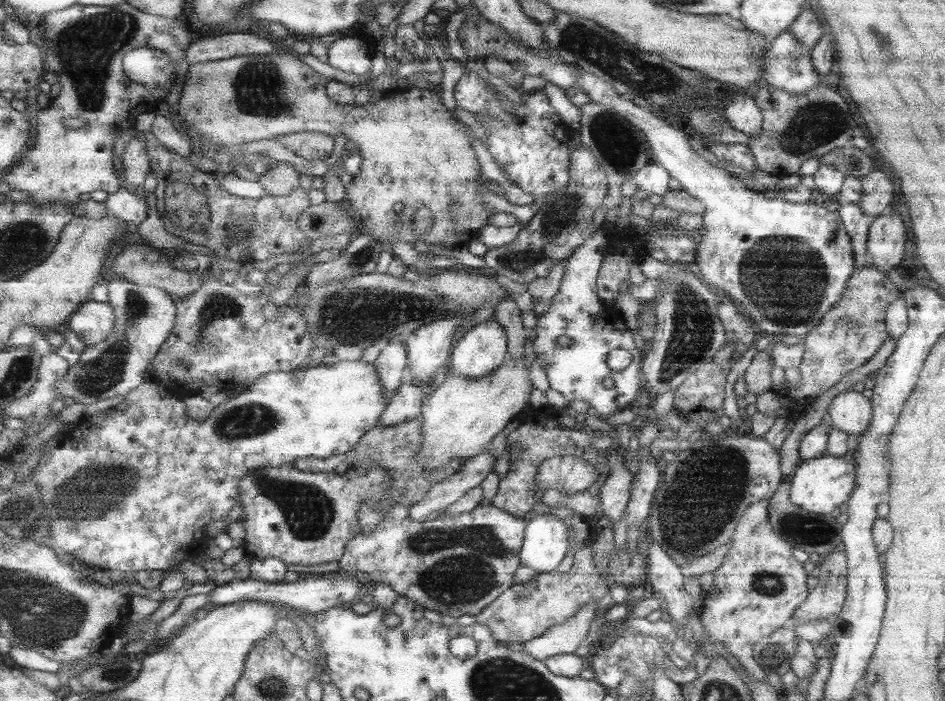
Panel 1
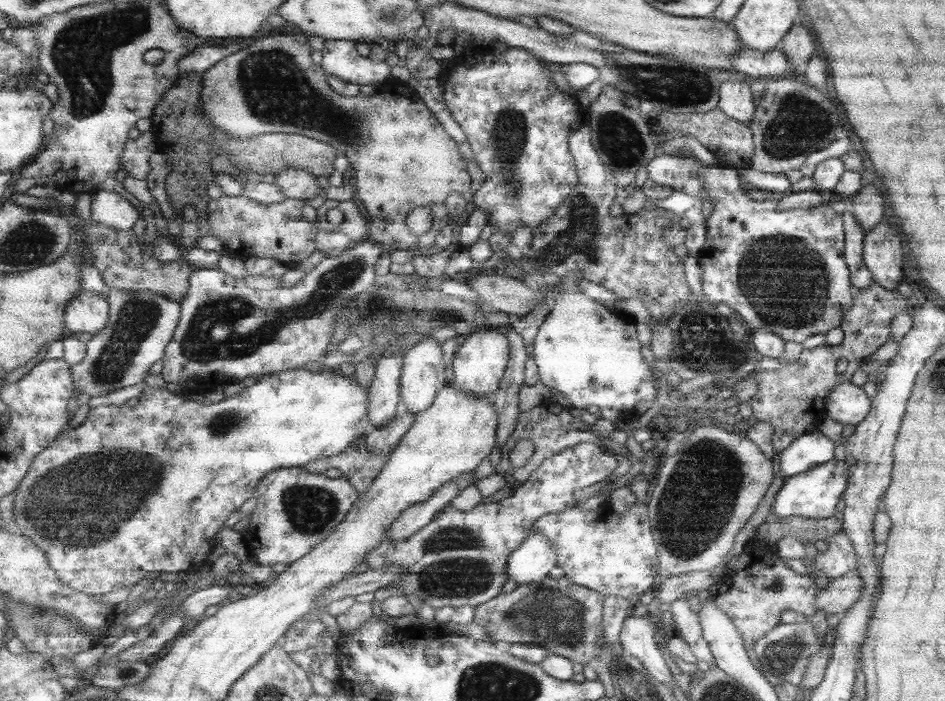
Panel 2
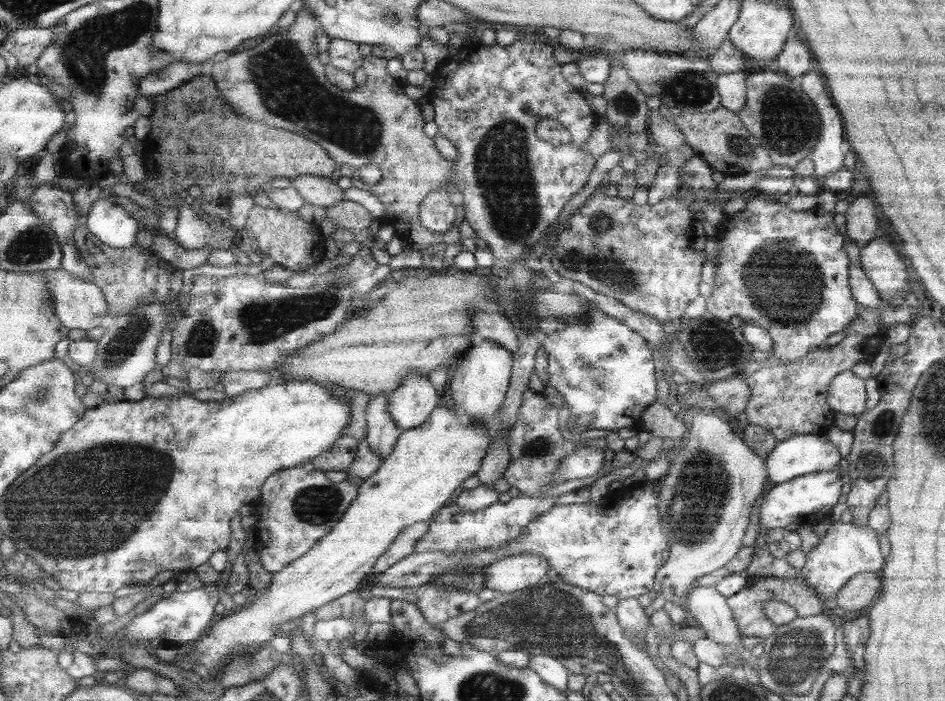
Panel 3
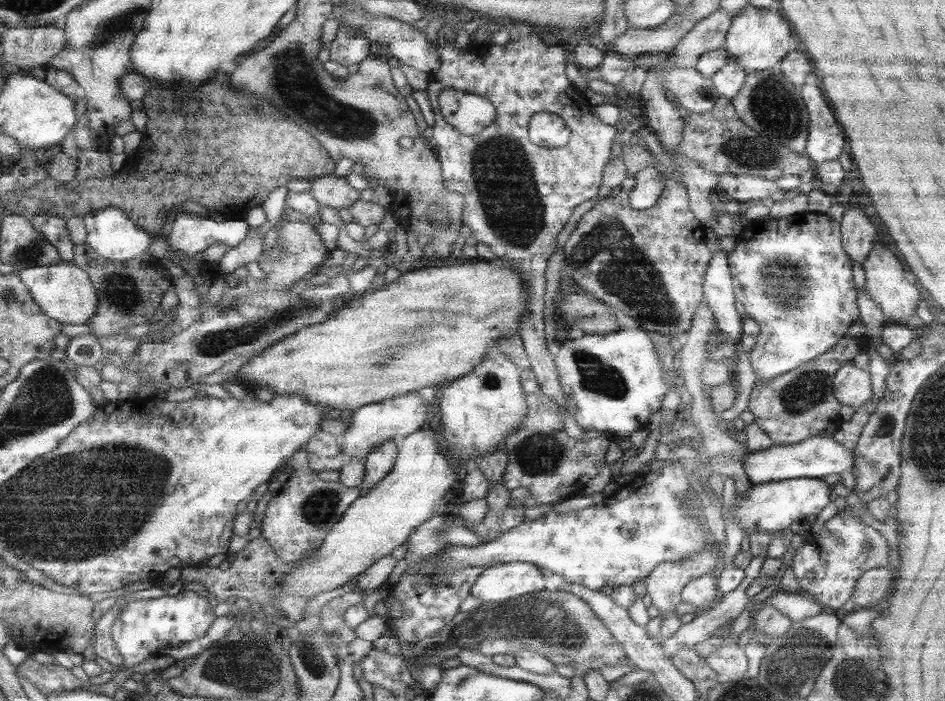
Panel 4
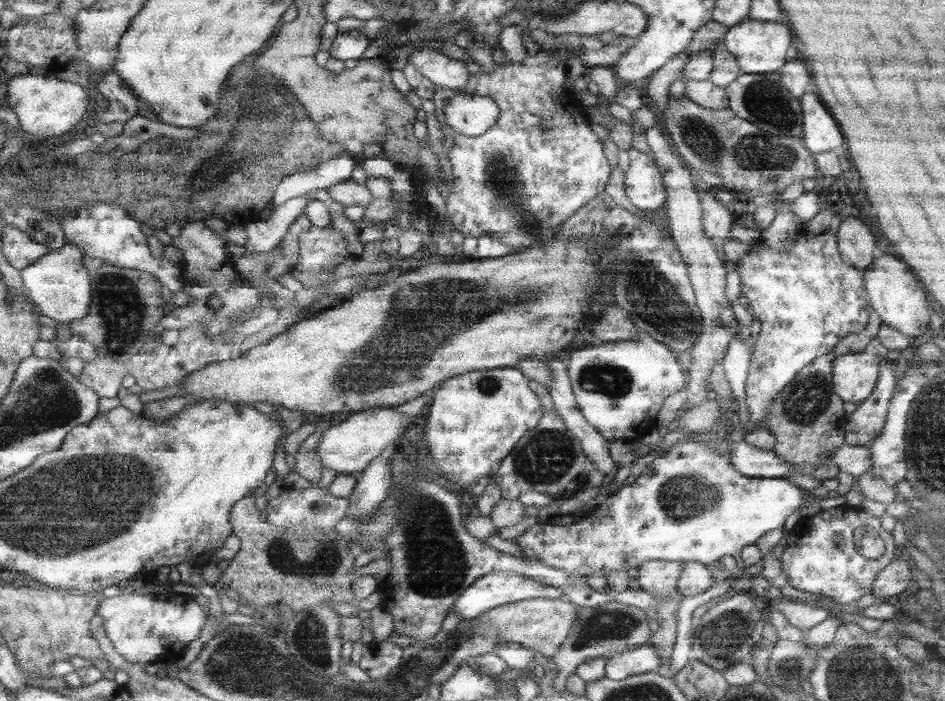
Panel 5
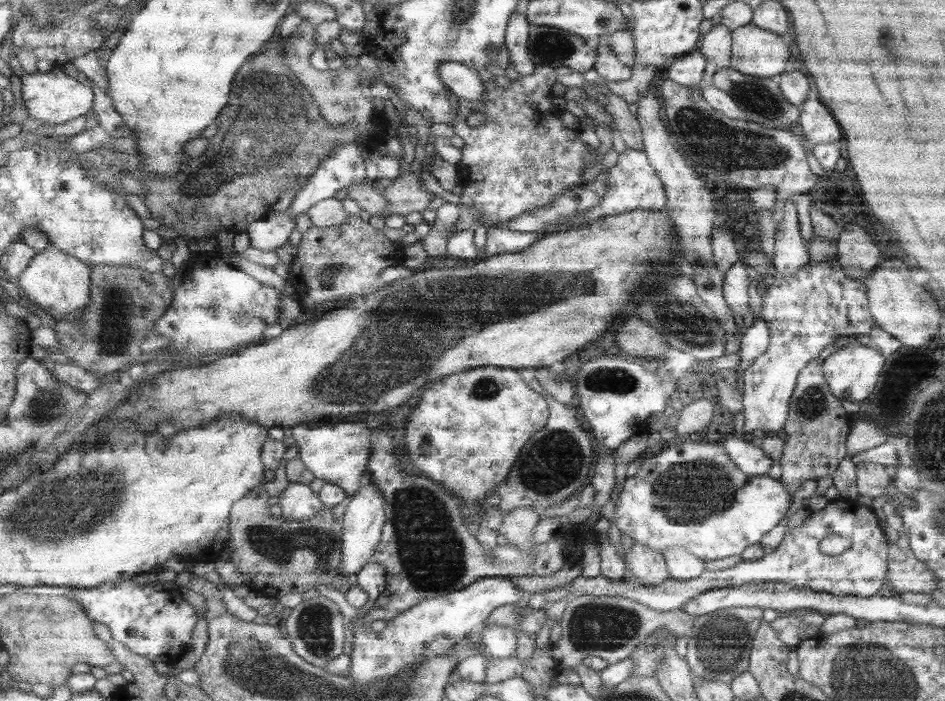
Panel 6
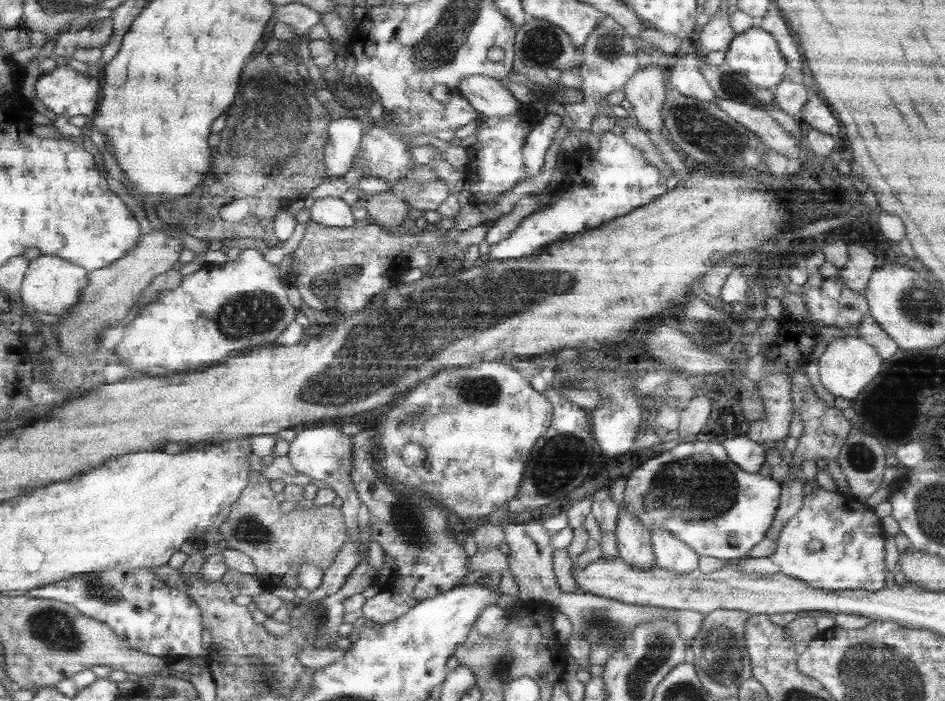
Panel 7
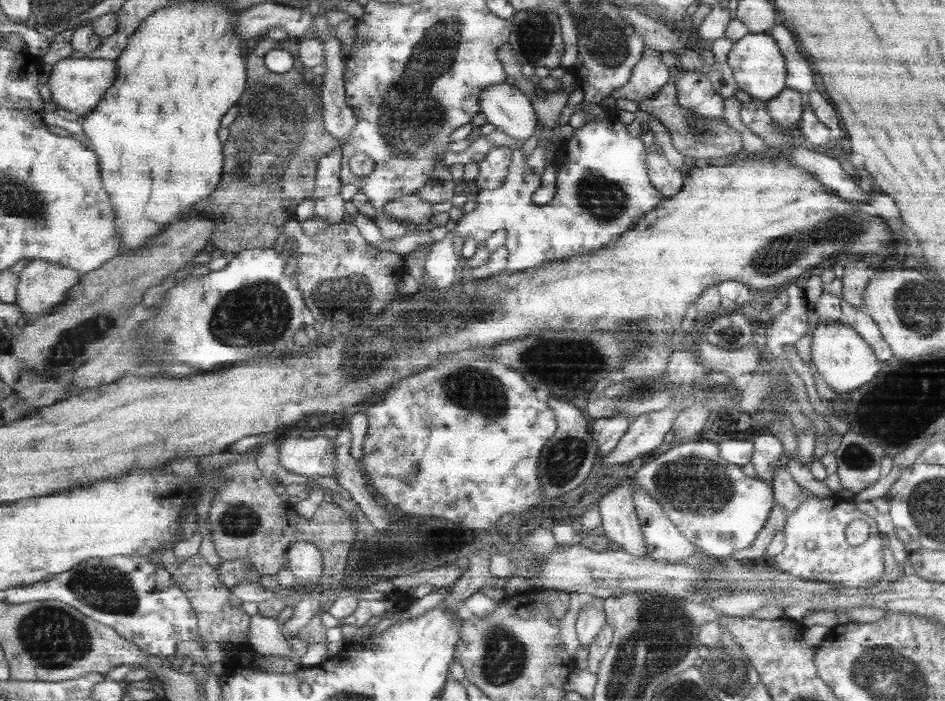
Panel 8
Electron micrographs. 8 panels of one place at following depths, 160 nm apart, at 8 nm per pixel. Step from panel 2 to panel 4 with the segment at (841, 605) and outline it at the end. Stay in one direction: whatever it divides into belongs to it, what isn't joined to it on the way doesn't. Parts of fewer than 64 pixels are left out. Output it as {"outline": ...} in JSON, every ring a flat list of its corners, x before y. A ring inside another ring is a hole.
{"outline":[[888,566,863,572,854,584,850,601,856,609,872,608,891,592,893,579,894,571]]}

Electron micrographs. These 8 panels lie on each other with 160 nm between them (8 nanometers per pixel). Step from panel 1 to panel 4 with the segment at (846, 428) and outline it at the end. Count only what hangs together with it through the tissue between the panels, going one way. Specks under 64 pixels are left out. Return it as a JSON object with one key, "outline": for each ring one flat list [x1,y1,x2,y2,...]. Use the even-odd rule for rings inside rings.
{"outline":[[852,360,840,366,833,375,831,394,840,406,856,409,870,398,870,378,866,370,856,368]]}

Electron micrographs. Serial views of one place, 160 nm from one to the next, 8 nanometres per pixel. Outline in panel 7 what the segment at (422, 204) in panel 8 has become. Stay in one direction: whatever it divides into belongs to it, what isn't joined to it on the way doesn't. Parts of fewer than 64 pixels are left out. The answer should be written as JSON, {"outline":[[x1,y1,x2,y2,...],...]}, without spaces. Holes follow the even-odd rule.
{"outline":[[391,190,366,197,365,209,370,222,379,226,403,226,408,223,410,205]]}

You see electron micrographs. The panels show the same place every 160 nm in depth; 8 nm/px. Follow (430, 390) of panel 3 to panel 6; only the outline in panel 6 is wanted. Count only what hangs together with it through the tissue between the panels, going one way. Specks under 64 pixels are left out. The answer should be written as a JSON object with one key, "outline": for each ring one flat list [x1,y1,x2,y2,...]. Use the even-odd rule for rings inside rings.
{"outline":[[364,421,340,422,334,425,323,425,316,428,308,428,305,423,291,427,294,440,299,451,298,456,307,466,307,470,315,475,315,478,325,481,325,484,337,484,351,496,355,496,362,490,365,481,367,464,370,463,373,452,372,431]]}

